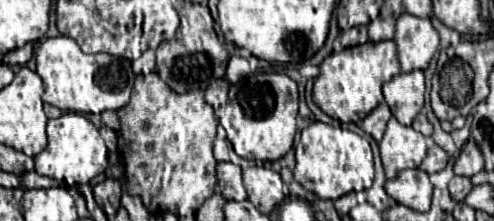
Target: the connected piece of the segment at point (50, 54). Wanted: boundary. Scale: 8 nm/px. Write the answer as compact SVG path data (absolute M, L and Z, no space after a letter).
M68 36L48 38L38 46L36 72L44 82L42 100L62 112L102 114L104 110L120 110L130 100L134 86L134 74L128 60L110 54L84 54Z

